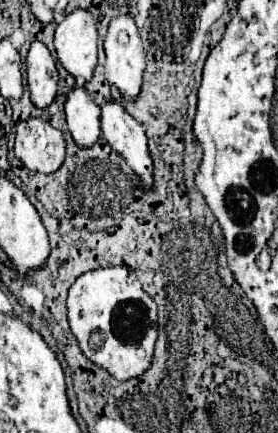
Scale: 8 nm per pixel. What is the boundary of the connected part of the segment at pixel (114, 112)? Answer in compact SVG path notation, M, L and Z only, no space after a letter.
M115 101L101 107L103 139L119 153L127 165L137 173L145 191L153 189L153 159L147 147L147 135L143 127L131 119L131 115Z

